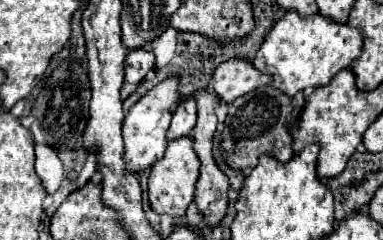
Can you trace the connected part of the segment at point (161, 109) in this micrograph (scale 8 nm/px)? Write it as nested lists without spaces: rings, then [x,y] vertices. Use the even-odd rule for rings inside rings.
[[[175,76],[163,80],[155,90],[143,96],[123,118],[123,140],[125,140],[125,166],[129,174],[137,174],[145,168],[151,168],[155,160],[161,160],[167,146],[167,128],[171,122],[171,110],[177,106],[177,80]]]

